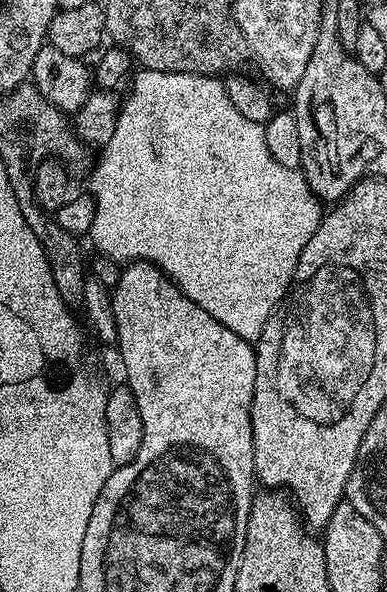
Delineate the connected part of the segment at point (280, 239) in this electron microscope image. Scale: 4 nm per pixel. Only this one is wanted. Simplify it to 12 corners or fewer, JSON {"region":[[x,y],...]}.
{"region":[[140,69],[89,240],[254,343],[319,230],[209,74]]}

